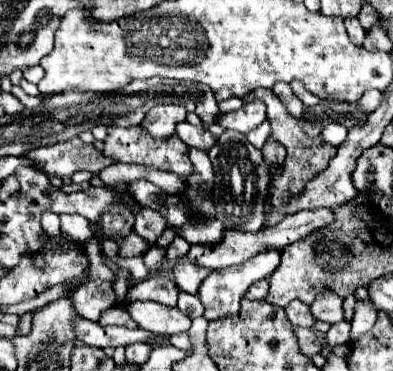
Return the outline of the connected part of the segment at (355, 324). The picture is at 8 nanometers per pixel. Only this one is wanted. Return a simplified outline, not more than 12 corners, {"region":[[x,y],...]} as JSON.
{"region":[[356,301],[349,344],[375,325],[377,309]]}

